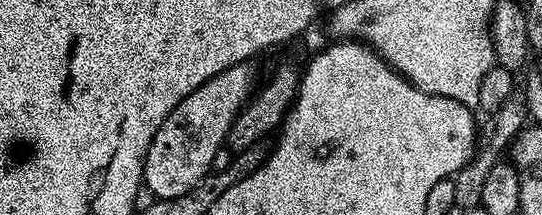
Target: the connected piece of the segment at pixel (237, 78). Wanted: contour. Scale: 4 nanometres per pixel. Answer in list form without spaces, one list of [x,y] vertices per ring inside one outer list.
[[[245,63],[229,66],[229,70],[221,70],[221,74],[217,74],[213,78],[209,78],[209,82],[197,86],[197,90],[193,90],[193,94],[189,94],[189,98],[181,101],[169,114],[169,118],[165,118],[165,122],[161,122],[161,130],[157,130],[143,163],[143,182],[146,191],[152,192],[152,197],[158,199],[178,198],[181,194],[185,194],[186,191],[197,186],[211,172],[213,157],[219,148],[226,145],[229,126],[233,126],[237,114],[250,100],[252,91],[256,87],[257,79],[255,80],[254,74],[251,73],[251,67],[250,63]]]

